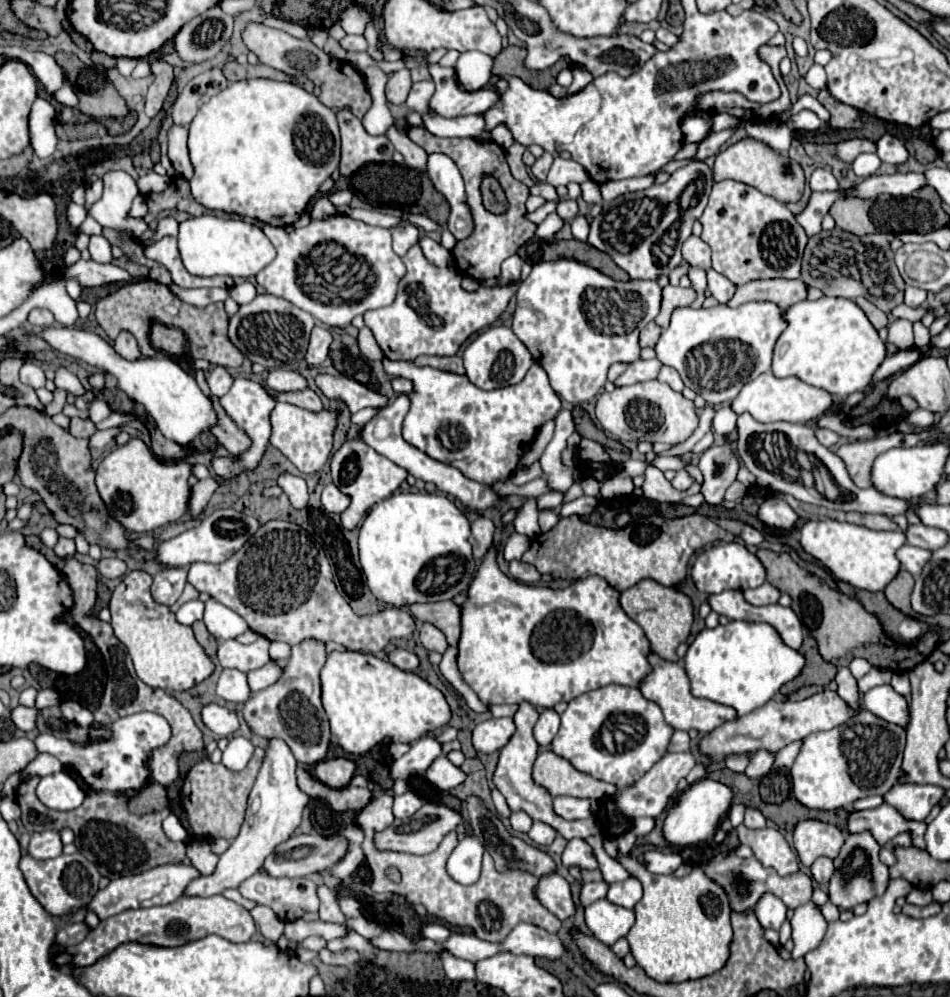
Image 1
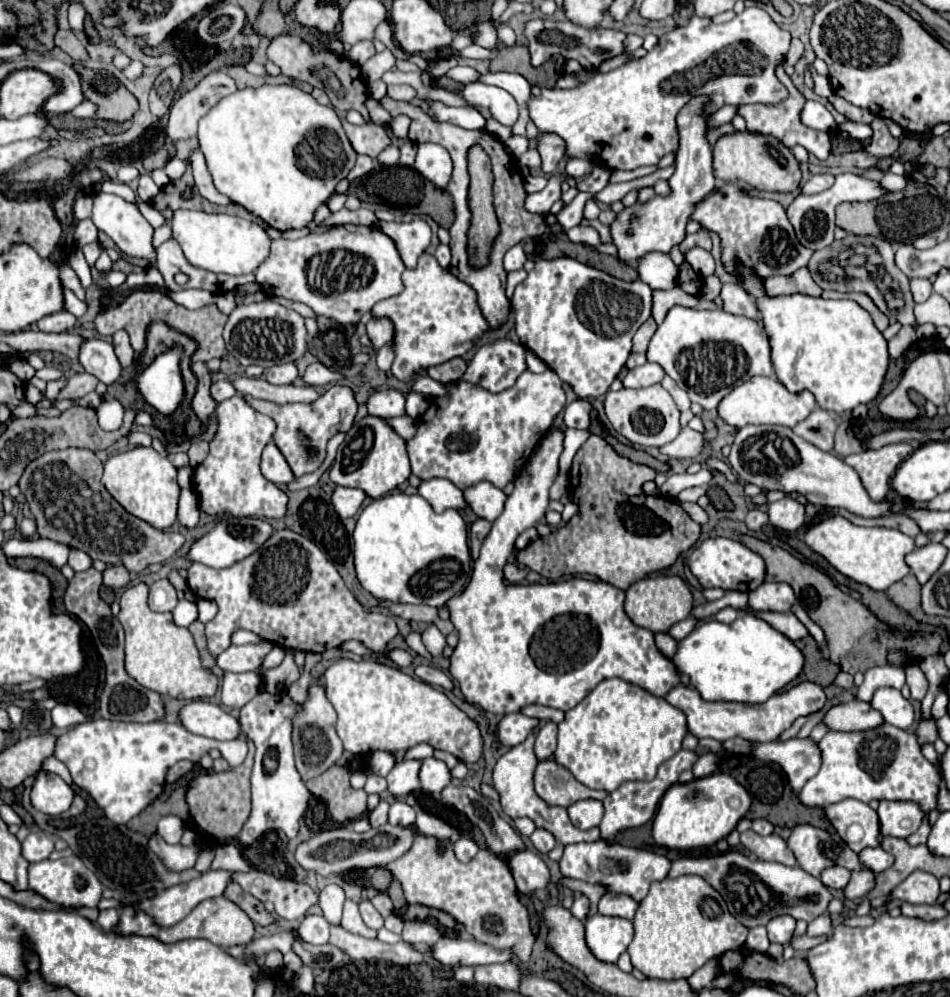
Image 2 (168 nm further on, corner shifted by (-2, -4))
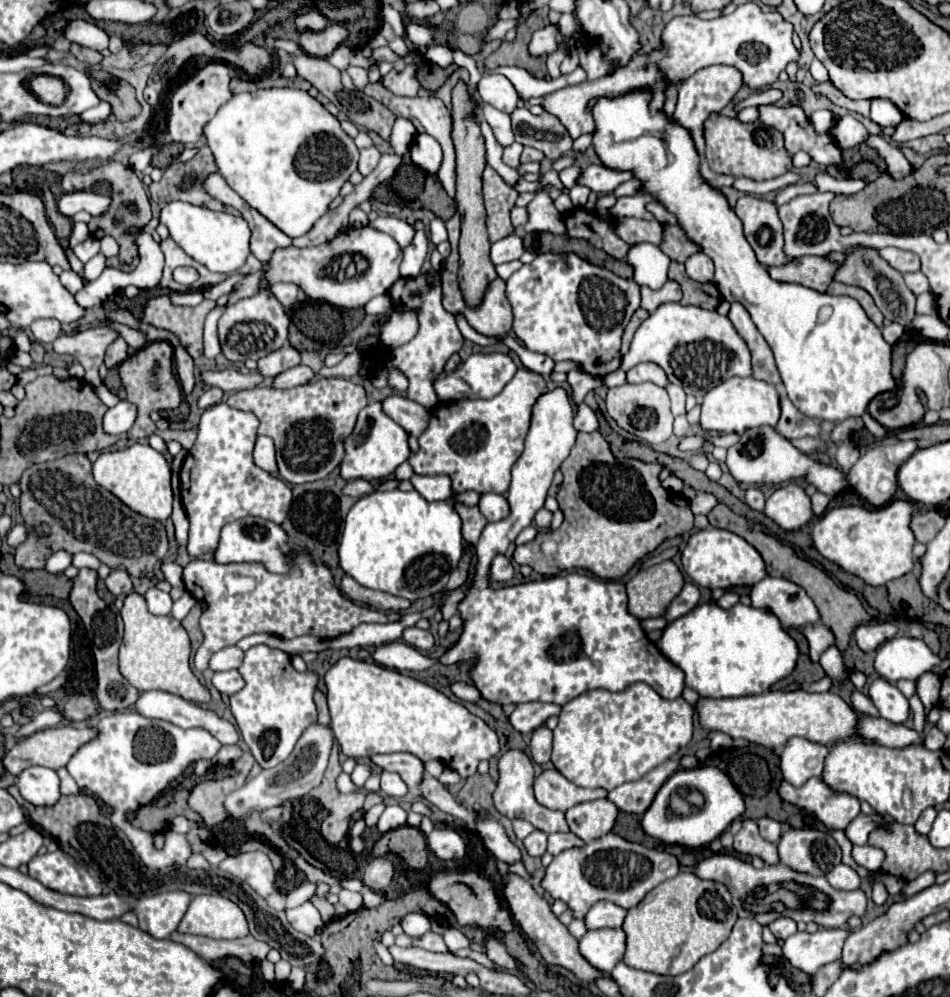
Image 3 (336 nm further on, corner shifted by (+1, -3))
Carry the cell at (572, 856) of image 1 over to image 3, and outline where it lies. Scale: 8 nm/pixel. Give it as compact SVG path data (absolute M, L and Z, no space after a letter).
M610 833L582 847L572 847L556 855L544 869L540 885L552 899L564 901L574 919L582 919L596 901L612 901L624 909L630 909L638 905L648 891L662 881L676 877L678 873L680 863L674 855L648 849L640 843L632 843Z

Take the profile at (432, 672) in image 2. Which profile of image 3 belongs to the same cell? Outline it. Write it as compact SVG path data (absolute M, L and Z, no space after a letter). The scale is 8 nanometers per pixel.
M452 683L452 691L456 697L460 697L462 701L468 701L468 703L478 703L482 699L480 691L468 683Z

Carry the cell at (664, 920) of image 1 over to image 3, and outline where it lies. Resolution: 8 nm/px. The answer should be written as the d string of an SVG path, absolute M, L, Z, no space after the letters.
M680 871L676 877L654 887L624 919L626 955L624 963L658 973L680 975L692 969L700 957L712 953L722 941L728 939L738 915L732 907L732 897L724 885L704 881L692 871Z

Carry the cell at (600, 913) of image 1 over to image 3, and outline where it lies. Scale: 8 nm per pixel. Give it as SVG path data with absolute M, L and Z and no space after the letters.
M622 929L588 931L580 941L582 957L602 973L610 973L624 957L626 935Z

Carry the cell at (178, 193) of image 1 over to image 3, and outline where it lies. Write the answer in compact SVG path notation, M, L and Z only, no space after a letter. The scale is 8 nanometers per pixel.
M204 145L196 157L190 161L176 161L166 171L158 183L150 185L150 199L156 203L186 201L192 205L202 205L212 211L230 211L224 203L210 197L204 189L204 177L216 173L216 161L212 151Z

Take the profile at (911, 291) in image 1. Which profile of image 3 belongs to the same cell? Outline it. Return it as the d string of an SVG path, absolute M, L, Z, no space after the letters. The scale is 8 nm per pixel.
M916 271L916 273L906 273L906 275L904 275L904 281L906 281L906 285L910 287L910 291L912 291L914 295L920 295L920 293L924 293L924 291L930 289L930 287L928 287L928 279L926 279L924 273L920 273L920 271Z

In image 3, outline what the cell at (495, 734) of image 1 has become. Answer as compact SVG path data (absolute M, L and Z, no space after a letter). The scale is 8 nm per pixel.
M520 703L510 715L510 723L520 733L530 733L546 723L548 717L560 713L560 705L556 703Z

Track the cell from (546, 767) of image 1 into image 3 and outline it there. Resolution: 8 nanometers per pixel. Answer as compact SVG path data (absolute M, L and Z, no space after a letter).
M546 769L540 777L536 777L534 793L536 793L536 799L540 805L544 805L548 809L558 809L558 811L568 811L570 807L574 807L578 803L602 799L608 795L606 789L578 787L556 769Z

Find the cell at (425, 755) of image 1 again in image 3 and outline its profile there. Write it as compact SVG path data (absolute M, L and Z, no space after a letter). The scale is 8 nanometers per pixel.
M382 773L380 775L380 791L388 797L404 797L408 793L408 787L404 785L404 781L400 779L398 773Z

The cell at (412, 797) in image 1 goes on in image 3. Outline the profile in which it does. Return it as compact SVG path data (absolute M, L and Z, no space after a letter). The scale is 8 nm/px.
M388 805L376 825L376 829L380 833L386 833L386 831L392 831L392 829L398 829L406 825L406 811L400 807L400 805Z

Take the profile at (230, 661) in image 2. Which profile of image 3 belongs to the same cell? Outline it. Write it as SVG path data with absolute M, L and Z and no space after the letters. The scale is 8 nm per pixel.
M226 647L220 649L212 655L210 659L210 669L212 671L230 671L230 669L238 669L240 661L244 659L244 651L238 647Z

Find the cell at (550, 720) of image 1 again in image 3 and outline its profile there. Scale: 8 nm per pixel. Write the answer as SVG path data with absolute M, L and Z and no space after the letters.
M542 725L532 733L532 741L530 741L530 753L532 753L532 761L538 765L544 765L550 761L550 753L552 753L552 731Z

